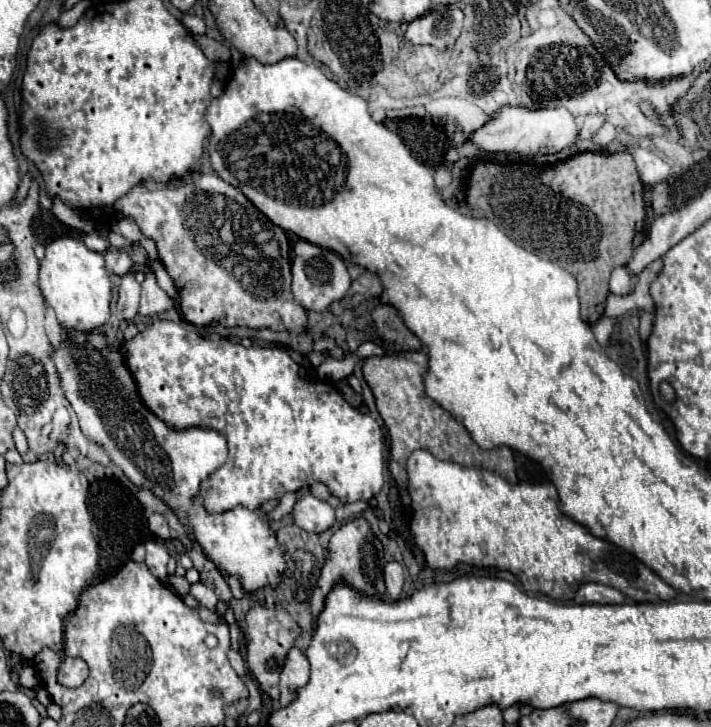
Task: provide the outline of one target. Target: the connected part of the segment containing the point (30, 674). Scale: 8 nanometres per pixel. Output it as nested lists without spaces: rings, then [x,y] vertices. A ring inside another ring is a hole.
[[[24,667],[20,673],[20,685],[32,689],[32,687],[36,687],[36,683],[38,683],[38,677],[36,677],[34,667]]]

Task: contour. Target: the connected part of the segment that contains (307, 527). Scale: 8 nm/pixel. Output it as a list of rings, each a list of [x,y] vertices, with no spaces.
[[[310,493],[304,495],[300,501],[296,501],[294,519],[296,525],[308,533],[322,533],[330,529],[336,521],[334,509],[326,501],[320,501]]]

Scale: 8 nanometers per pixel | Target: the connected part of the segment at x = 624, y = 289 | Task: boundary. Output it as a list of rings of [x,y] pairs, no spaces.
[[[616,267],[610,277],[610,293],[614,295],[628,295],[634,289],[636,277],[628,275],[626,267]]]

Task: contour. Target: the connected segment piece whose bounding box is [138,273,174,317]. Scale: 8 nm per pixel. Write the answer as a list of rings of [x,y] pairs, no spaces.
[[[146,273],[146,279],[142,283],[142,297],[140,297],[140,309],[138,315],[142,317],[152,317],[158,315],[166,309],[174,307],[172,299],[156,285],[156,279],[152,273]]]

